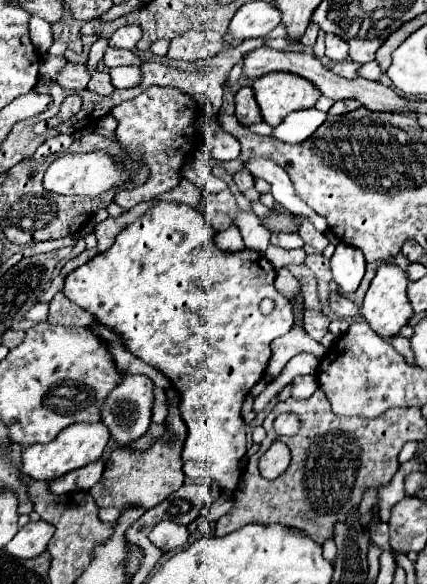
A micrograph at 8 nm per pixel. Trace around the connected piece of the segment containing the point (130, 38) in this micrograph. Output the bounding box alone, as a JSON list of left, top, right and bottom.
[109,25,141,49]

